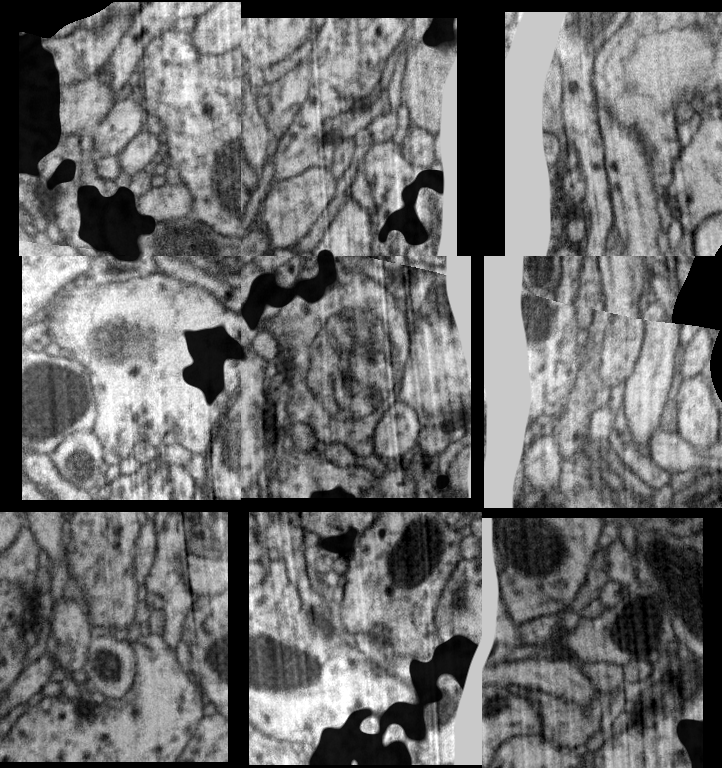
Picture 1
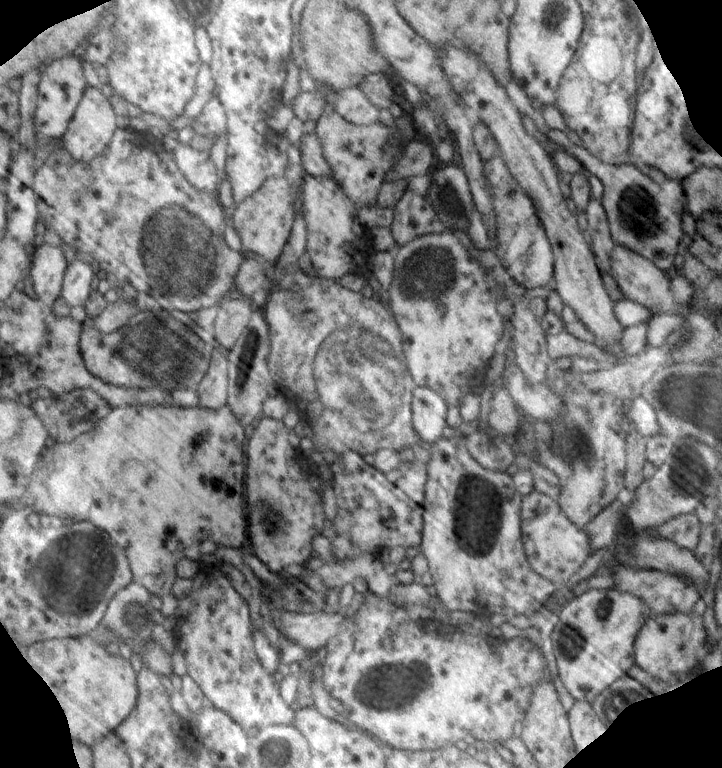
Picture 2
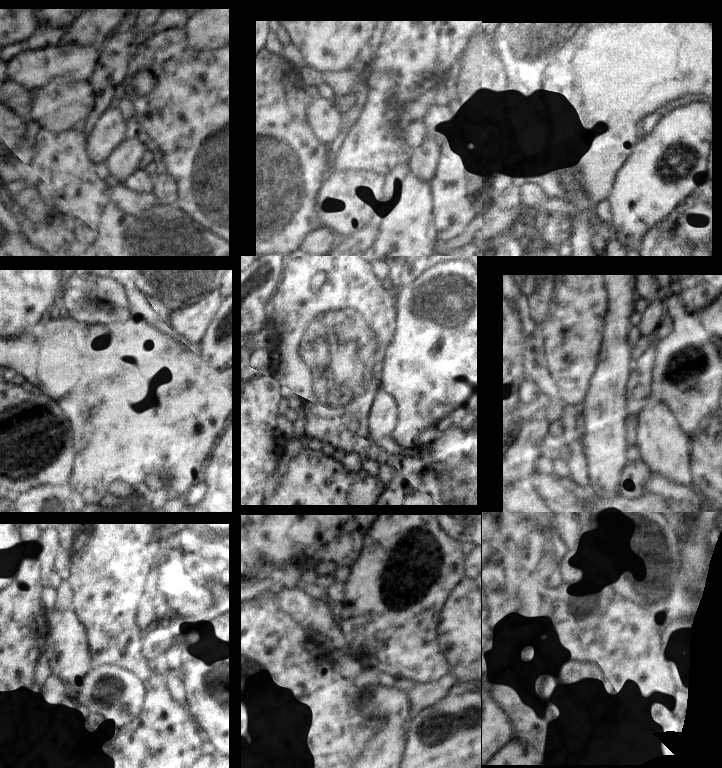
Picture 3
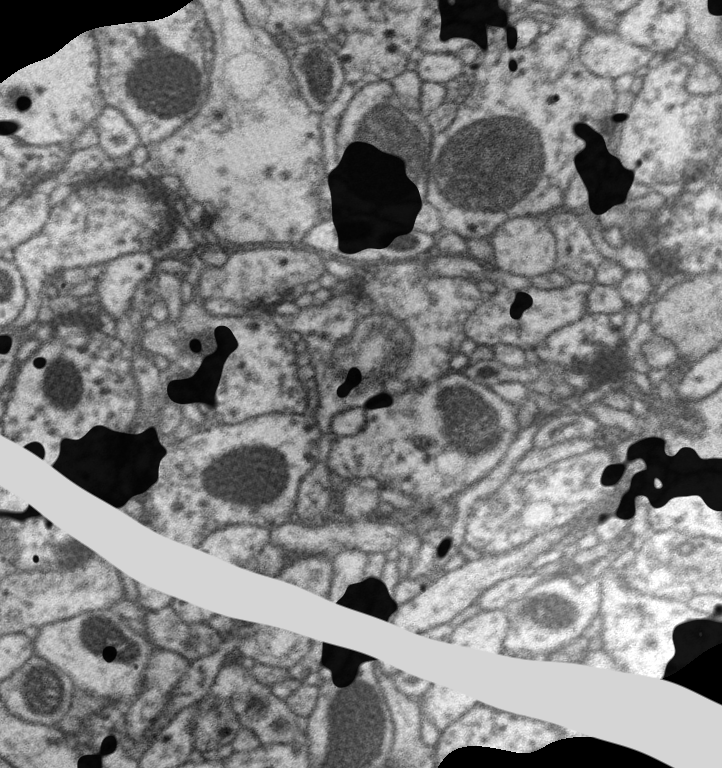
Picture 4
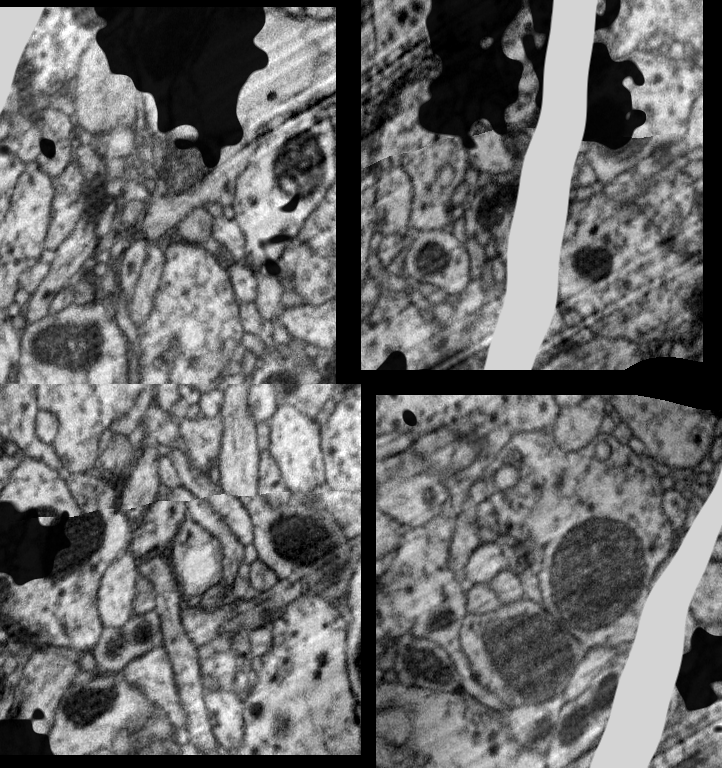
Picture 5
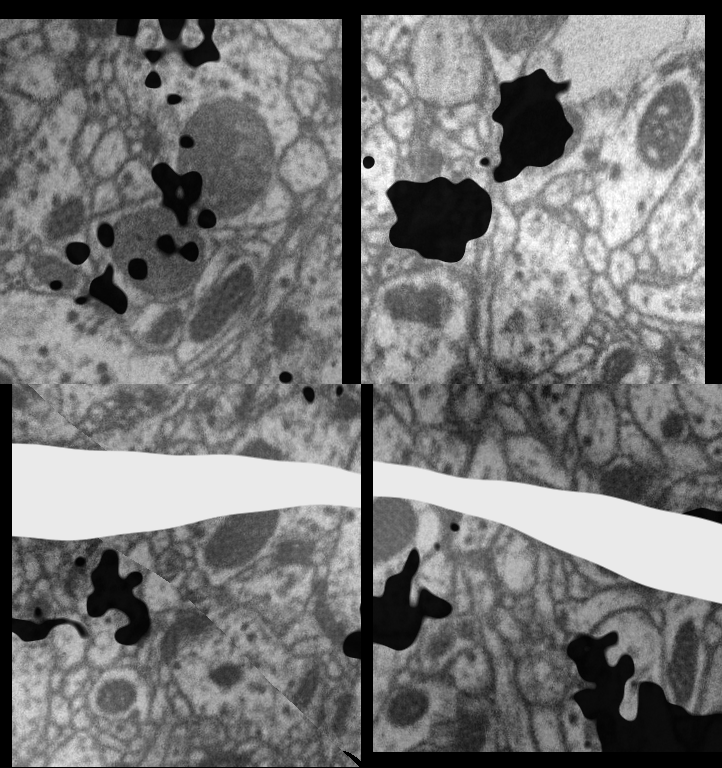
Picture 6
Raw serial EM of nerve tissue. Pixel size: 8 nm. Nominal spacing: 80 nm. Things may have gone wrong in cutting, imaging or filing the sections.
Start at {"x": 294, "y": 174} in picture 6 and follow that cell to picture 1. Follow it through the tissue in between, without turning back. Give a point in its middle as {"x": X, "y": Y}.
{"x": 292, "y": 208}

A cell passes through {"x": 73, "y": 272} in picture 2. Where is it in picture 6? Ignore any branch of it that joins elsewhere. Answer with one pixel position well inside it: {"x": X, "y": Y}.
{"x": 113, "y": 151}

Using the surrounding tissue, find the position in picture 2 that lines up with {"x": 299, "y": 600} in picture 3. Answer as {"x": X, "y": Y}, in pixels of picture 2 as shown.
{"x": 389, "y": 596}

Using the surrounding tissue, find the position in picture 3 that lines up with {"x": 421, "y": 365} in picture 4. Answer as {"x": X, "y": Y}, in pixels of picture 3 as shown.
{"x": 369, "y": 319}

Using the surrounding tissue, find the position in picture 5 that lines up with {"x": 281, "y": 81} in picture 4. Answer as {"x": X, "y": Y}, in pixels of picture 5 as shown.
{"x": 416, "y": 700}

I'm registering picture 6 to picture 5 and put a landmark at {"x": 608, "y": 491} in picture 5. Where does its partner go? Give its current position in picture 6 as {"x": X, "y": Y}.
{"x": 236, "y": 72}

